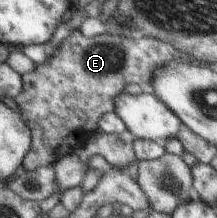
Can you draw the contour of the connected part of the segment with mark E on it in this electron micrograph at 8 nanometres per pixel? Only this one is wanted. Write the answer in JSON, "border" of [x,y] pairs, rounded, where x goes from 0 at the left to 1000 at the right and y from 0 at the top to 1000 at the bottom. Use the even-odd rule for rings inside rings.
{"border":[[[336,138],[249,234],[244,261],[166,294],[143,339],[101,349],[101,413],[74,468],[147,628],[138,688],[106,734],[115,780],[249,761],[244,743],[290,711],[392,665],[456,596],[452,560],[475,528],[525,514],[521,459],[576,394],[631,385],[682,413],[719,326],[774,284],[926,294],[797,206],[664,161],[608,151],[571,170],[539,151],[475,151],[447,170],[396,170],[369,156],[369,138]]]}

